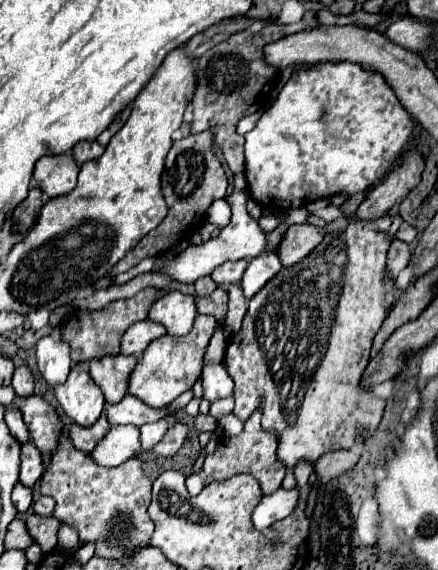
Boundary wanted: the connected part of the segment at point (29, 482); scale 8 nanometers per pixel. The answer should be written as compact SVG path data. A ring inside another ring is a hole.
M29 441L21 447L21 475L19 481L25 487L33 487L35 481L43 475L43 461L41 461L41 453L39 449Z

